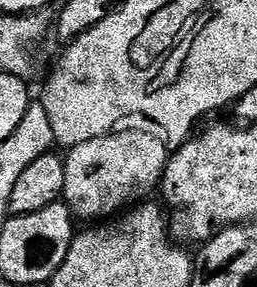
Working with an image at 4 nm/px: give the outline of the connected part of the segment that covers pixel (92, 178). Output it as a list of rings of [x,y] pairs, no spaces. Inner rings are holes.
[[[137,128],[122,130],[72,146],[66,153],[63,198],[78,219],[95,222],[112,217],[146,199],[143,197],[162,183],[169,157],[168,143],[158,133]]]

